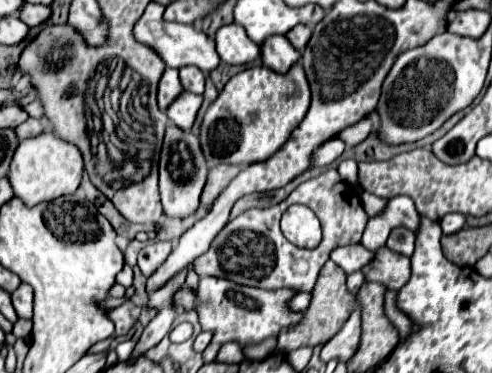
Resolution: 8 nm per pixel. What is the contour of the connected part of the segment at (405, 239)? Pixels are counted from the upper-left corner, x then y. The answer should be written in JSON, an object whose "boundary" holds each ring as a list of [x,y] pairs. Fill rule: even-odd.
{"boundary":[[[397,227],[393,229],[393,233],[389,235],[387,239],[387,247],[401,253],[401,255],[407,255],[411,257],[413,255],[413,243],[415,243],[415,235],[413,231],[409,229],[403,229],[403,227]]]}

